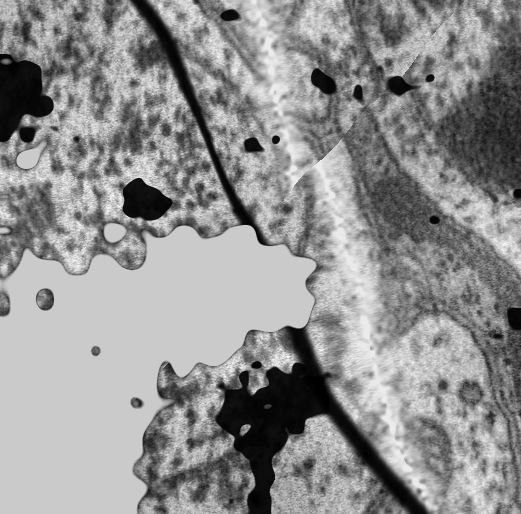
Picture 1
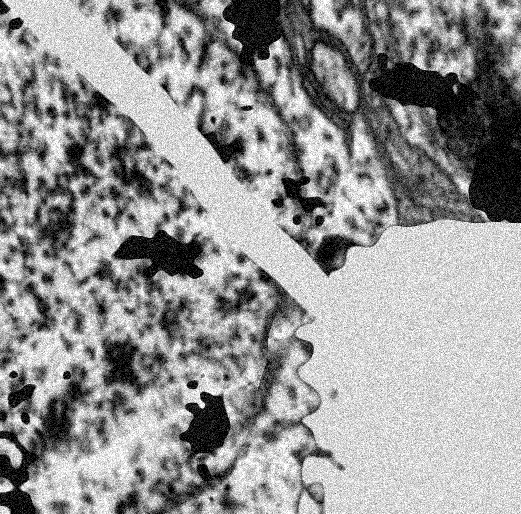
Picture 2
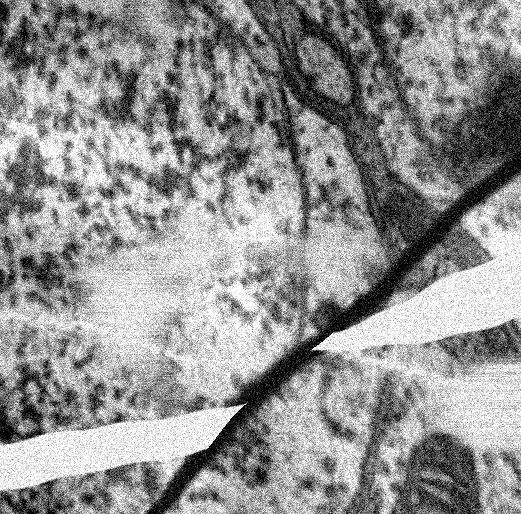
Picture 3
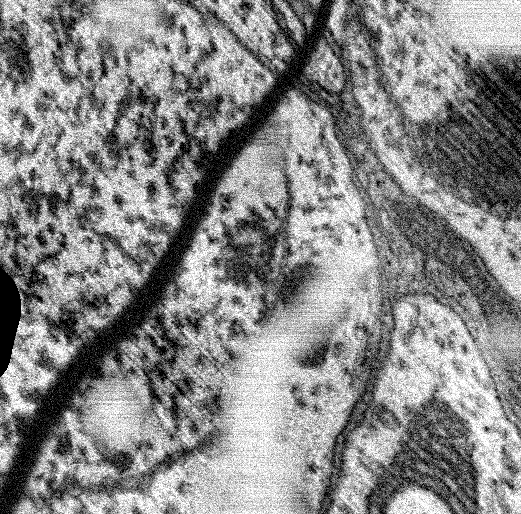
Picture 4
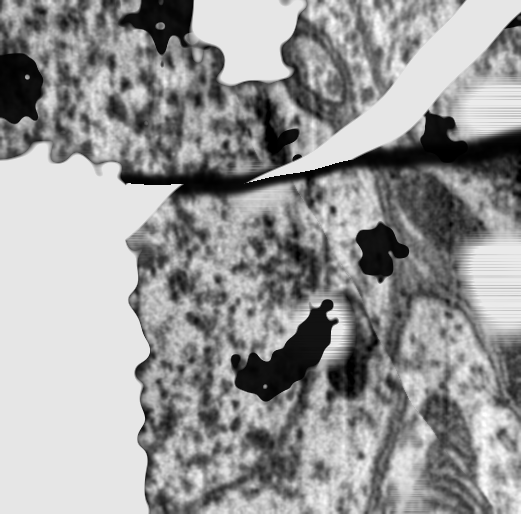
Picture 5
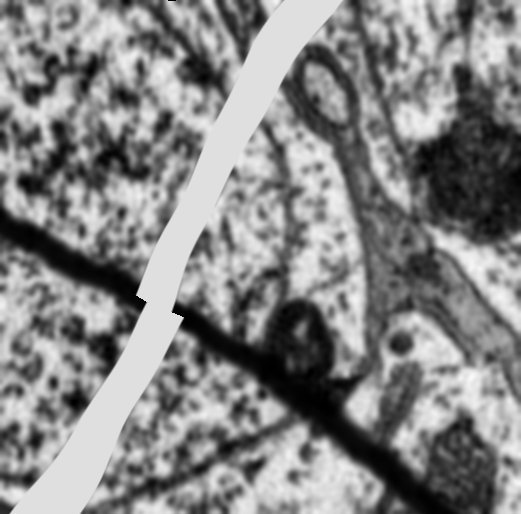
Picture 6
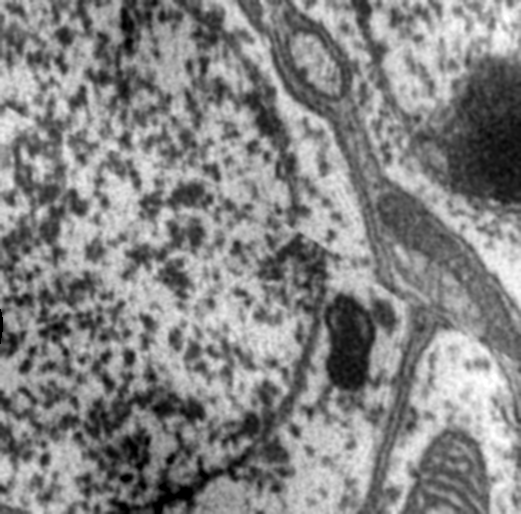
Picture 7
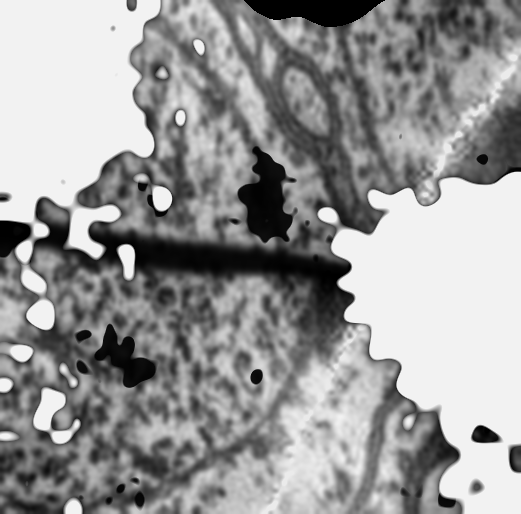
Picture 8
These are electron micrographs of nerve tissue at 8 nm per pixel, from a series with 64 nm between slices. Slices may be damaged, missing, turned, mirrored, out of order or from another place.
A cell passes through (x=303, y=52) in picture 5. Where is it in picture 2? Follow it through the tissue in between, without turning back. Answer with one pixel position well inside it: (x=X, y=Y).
(x=330, y=67)

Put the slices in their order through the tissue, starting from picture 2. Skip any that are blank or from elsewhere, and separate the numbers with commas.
2, 6, 8, 4, 5, 7, 3, 1

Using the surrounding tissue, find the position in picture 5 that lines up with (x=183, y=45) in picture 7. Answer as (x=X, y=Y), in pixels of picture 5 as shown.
(x=201, y=79)

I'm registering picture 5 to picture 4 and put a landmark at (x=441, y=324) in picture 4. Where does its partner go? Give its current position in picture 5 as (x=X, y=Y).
(x=447, y=316)

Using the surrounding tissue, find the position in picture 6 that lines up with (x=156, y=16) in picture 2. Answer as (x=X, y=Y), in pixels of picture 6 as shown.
(x=112, y=15)

